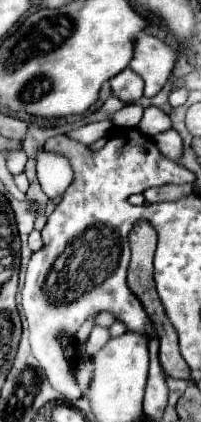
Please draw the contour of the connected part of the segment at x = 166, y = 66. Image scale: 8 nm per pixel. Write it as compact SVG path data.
M143 33L133 43L133 59L129 67L145 81L145 97L157 95L169 79L177 53L163 41Z

